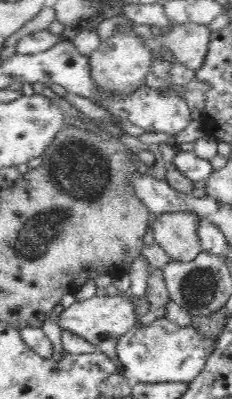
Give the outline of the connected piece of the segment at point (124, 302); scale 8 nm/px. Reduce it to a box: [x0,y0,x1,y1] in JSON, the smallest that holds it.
[53,292,136,360]

